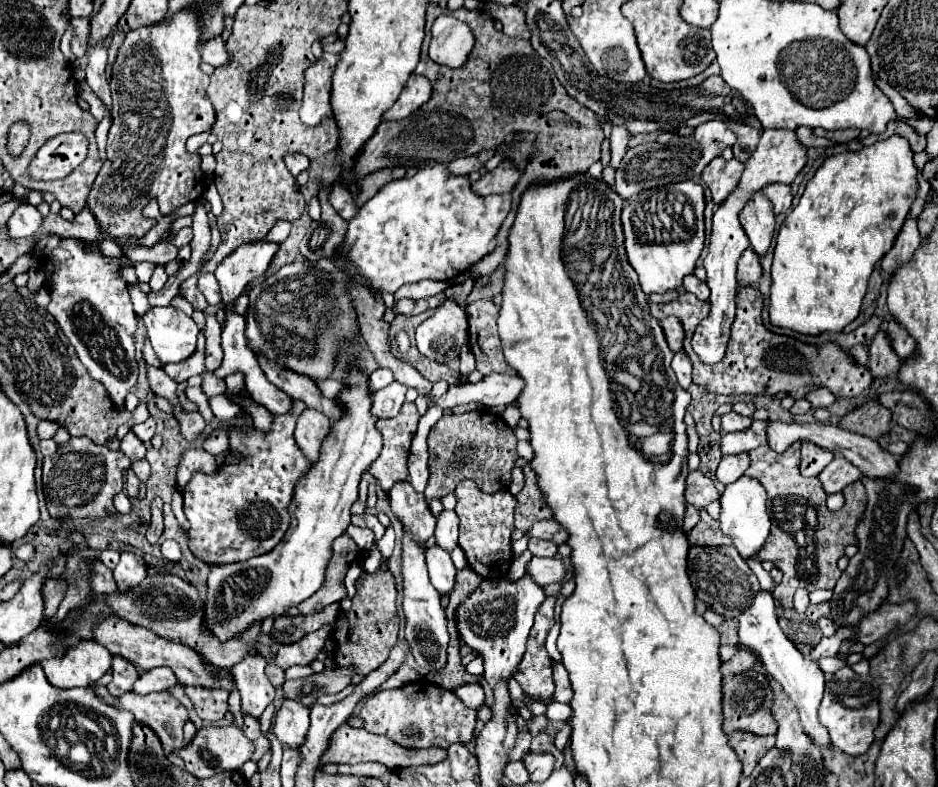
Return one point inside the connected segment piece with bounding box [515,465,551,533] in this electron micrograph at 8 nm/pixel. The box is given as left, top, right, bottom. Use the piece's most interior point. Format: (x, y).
(531, 508)

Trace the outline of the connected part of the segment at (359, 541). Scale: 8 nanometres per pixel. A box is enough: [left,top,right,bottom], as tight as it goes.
[347,525,375,551]

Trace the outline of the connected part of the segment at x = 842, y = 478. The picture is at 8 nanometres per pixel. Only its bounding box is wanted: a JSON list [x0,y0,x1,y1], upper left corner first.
[819,457,863,493]

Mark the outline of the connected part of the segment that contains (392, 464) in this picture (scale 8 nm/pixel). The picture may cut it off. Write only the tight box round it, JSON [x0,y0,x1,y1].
[369,403,419,493]

